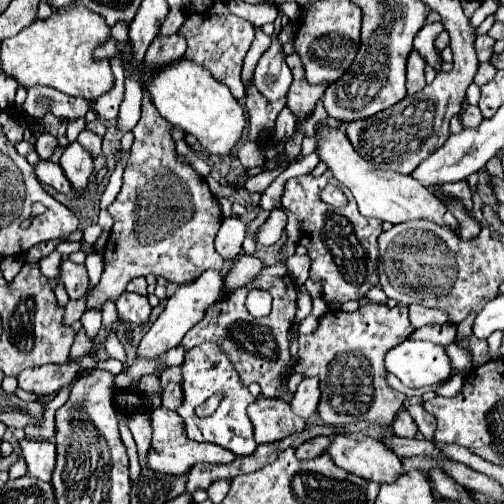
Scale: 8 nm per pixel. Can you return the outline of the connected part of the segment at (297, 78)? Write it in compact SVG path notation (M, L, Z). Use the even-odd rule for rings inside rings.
M297 54L287 56L287 64L293 72L293 84L287 94L287 106L291 108L291 112L295 116L305 116L311 110L315 110L317 100L321 100L321 96L329 84L309 84L305 80L305 66L301 62L301 56L297 56Z

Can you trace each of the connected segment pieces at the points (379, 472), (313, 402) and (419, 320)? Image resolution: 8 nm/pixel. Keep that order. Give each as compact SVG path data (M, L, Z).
M339 432L323 450L331 460L349 474L373 482L393 482L401 476L401 460L393 452L361 432Z
M307 376L299 386L297 386L297 392L293 396L293 402L291 402L291 408L297 416L301 418L309 418L311 414L315 414L317 410L317 400L321 398L319 394L319 380L317 376Z
M419 304L409 306L409 318L415 328L429 326L429 324L445 324L447 322L447 312L439 308L425 308Z

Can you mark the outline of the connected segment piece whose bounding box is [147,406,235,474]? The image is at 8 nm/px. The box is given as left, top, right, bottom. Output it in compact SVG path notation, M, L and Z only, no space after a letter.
M159 406L151 412L151 424L153 424L153 440L151 440L151 446L147 452L147 464L151 470L165 472L165 474L183 474L197 462L229 464L235 458L233 452L229 452L217 444L201 444L201 442L189 440L183 432L183 422L181 422L179 414L165 406Z

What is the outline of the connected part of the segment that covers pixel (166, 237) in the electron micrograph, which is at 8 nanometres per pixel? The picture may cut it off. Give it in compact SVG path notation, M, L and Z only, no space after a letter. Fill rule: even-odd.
M143 94L143 116L133 128L135 140L123 172L123 186L109 206L115 226L103 250L105 270L101 282L89 292L87 308L101 308L105 300L117 300L125 286L139 276L155 274L173 284L189 284L205 270L223 266L213 246L223 220L219 200L191 166L177 162L169 130L171 124L155 112L149 96Z

